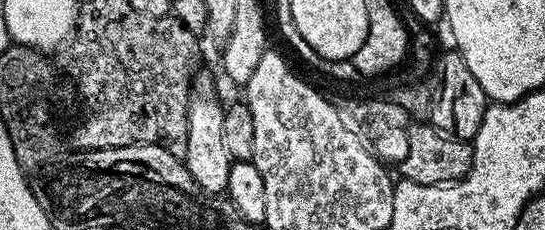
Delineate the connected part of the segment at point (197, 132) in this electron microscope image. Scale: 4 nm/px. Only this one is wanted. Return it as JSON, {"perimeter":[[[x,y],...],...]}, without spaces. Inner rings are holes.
{"perimeter":[[[195,73],[188,104],[188,152],[186,167],[196,184],[207,194],[221,195],[228,188],[231,157],[224,145],[224,102],[214,91],[214,78],[210,74]]]}

